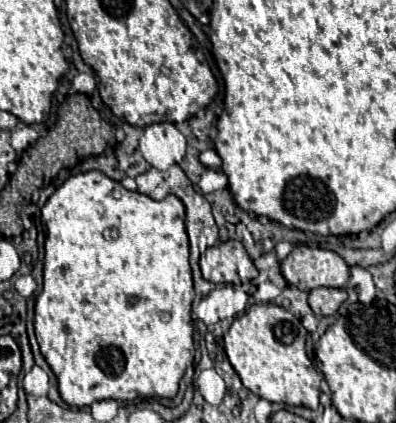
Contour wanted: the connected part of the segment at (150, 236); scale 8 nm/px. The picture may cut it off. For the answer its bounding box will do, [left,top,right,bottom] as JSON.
[36,171,194,407]

